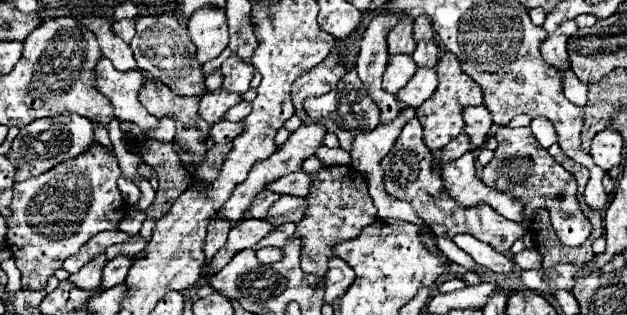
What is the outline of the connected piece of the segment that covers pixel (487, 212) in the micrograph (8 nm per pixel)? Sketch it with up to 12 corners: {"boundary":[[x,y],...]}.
{"boundary":[[411,119],[383,157],[385,191],[437,237],[509,253],[527,233],[489,205],[455,205]]}

